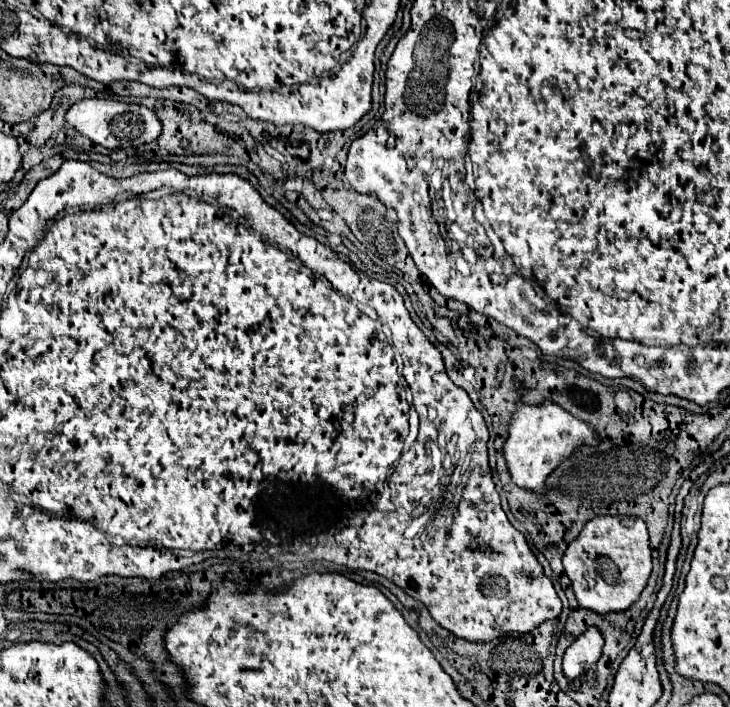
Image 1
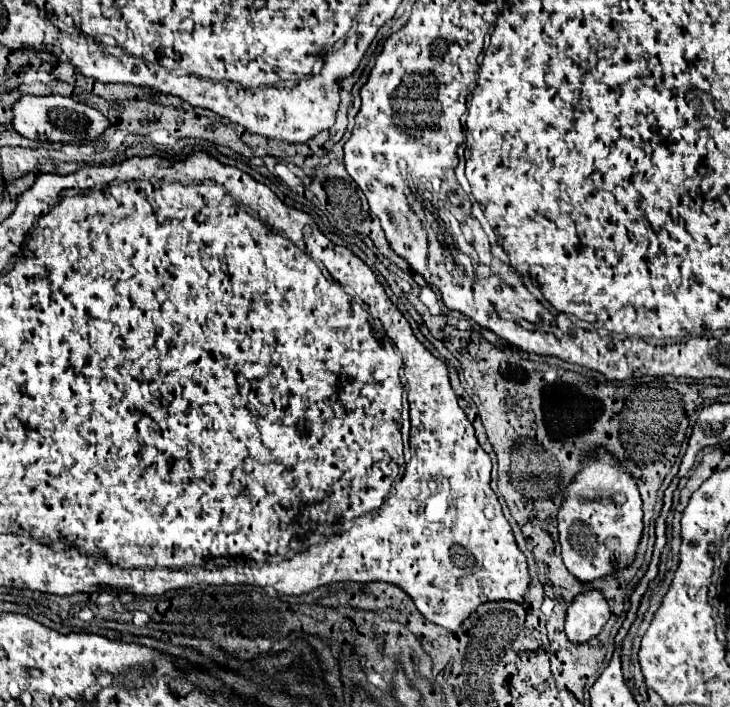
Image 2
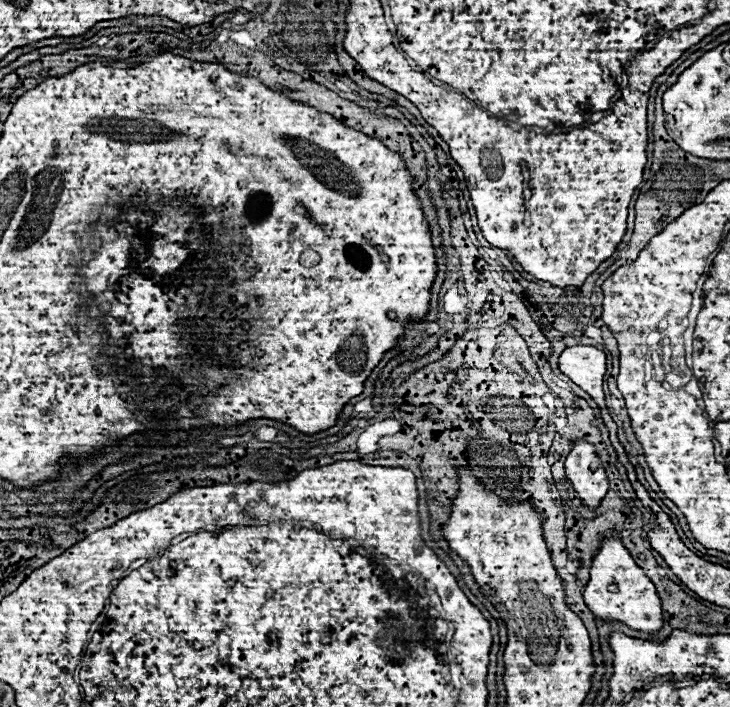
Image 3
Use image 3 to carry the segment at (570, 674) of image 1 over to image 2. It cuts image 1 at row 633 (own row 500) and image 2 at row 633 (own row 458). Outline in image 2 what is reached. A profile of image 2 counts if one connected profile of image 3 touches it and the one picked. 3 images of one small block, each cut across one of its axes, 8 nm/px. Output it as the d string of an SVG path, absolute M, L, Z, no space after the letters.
M598 590L584 592L568 608L566 638L574 644L584 644L596 638L610 618L610 606Z

